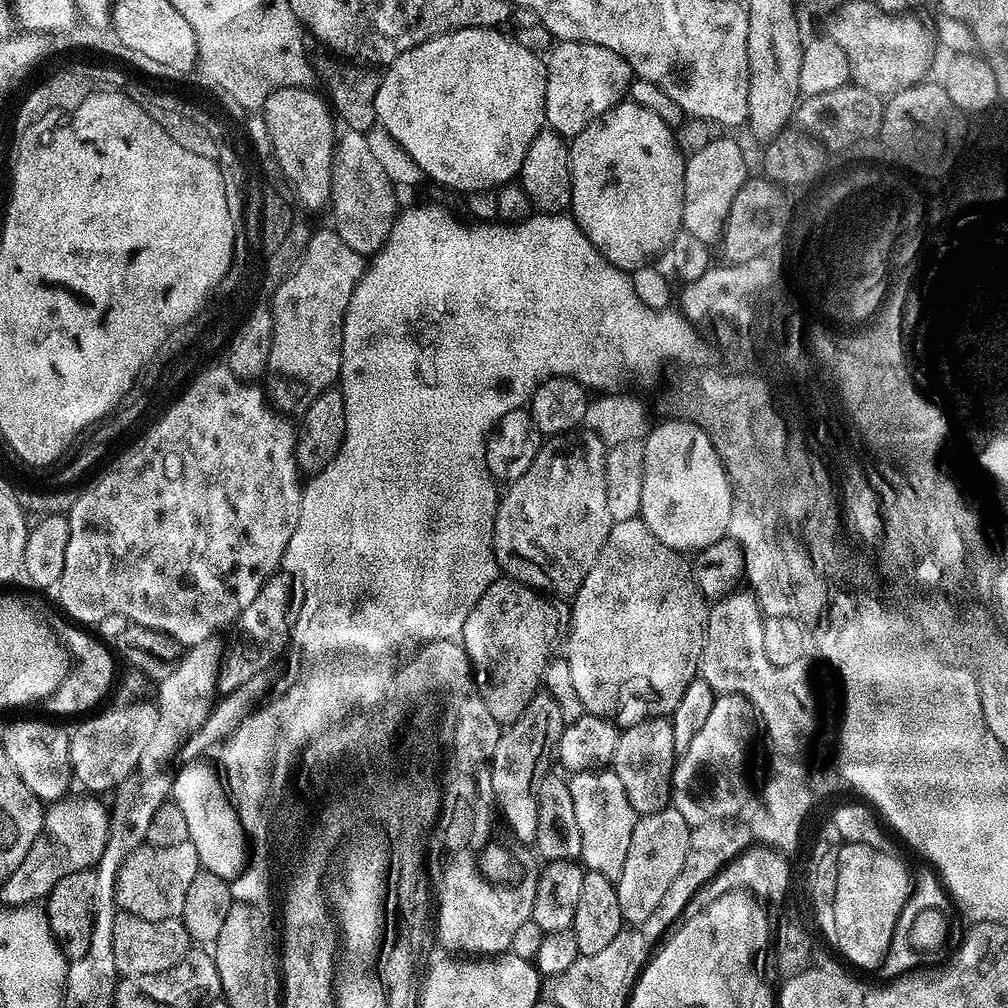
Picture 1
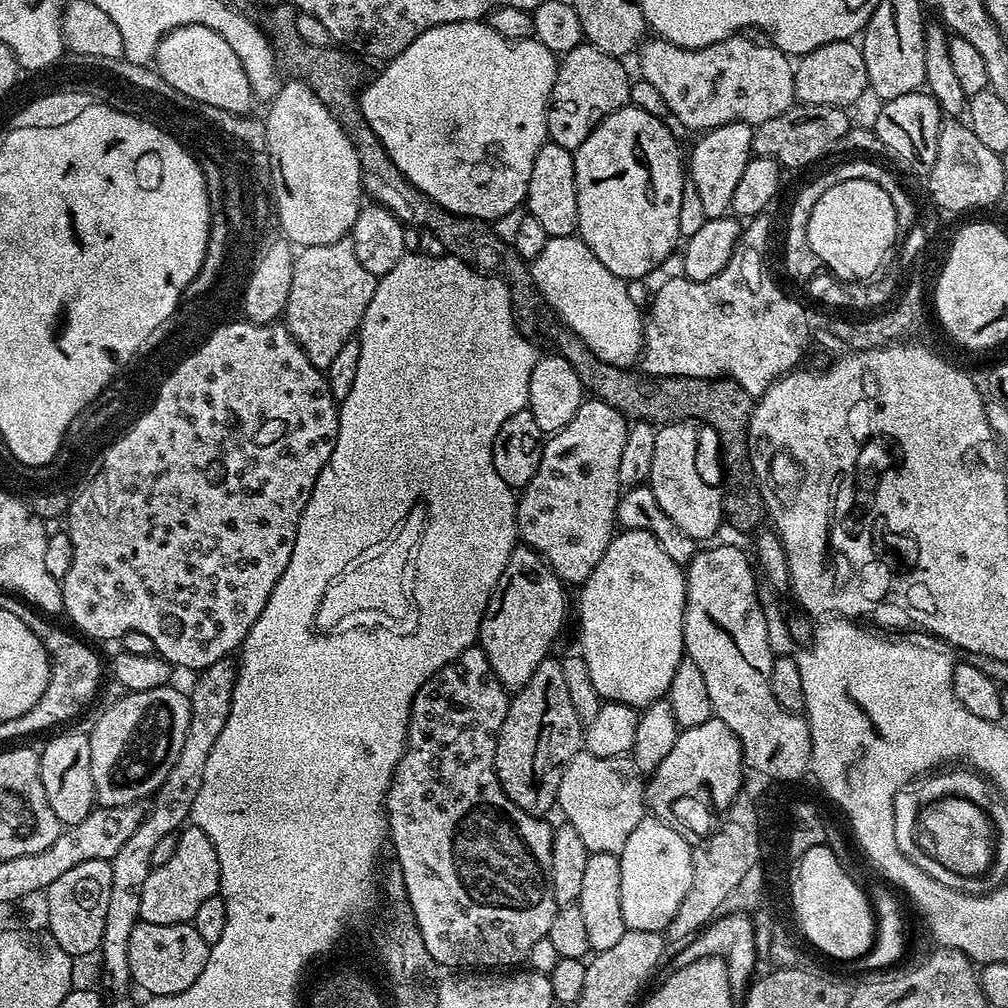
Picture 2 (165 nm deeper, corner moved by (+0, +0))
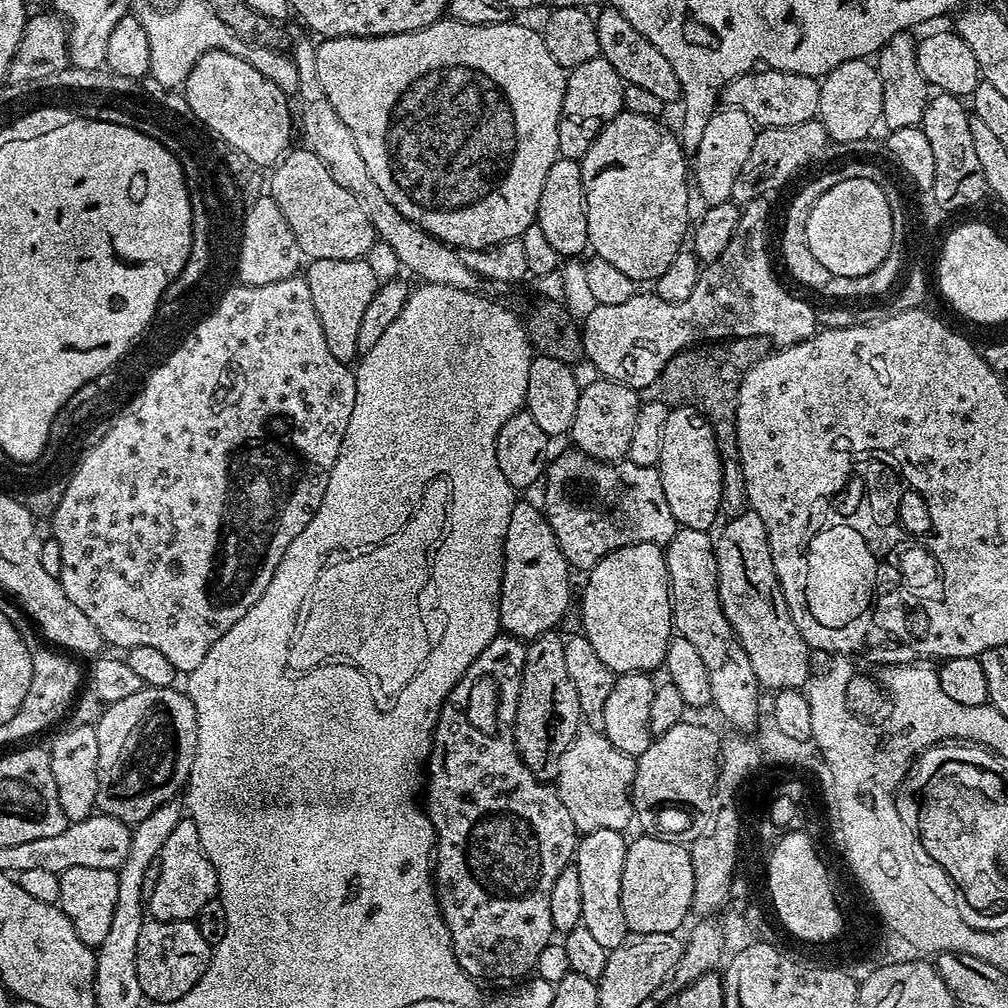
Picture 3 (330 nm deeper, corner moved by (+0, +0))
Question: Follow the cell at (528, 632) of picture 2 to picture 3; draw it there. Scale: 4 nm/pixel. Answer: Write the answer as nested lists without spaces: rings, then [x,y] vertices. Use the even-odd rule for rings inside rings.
[[[517,502],[514,510],[510,510],[510,522],[506,526],[504,539],[504,573],[500,583],[500,626],[507,635],[531,642],[544,632],[551,632],[556,623],[564,616],[568,608],[568,599],[572,596],[572,588],[568,585],[570,565],[558,546],[558,538],[545,518],[543,511],[532,504]]]

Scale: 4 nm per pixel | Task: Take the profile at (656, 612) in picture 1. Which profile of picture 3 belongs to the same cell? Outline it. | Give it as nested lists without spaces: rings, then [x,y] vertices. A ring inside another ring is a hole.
[[[642,542],[627,544],[610,554],[606,554],[587,573],[584,597],[580,600],[580,612],[584,615],[583,635],[598,653],[598,658],[606,662],[611,672],[646,672],[659,669],[664,663],[668,643],[674,635],[672,623],[672,602],[668,598],[668,571],[664,548],[658,544]]]

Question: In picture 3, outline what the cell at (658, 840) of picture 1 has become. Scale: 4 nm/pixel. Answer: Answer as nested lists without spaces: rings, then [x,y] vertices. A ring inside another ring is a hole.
[[[640,834],[636,841],[629,843],[626,866],[622,866],[622,914],[626,914],[629,933],[676,934],[692,912],[691,854],[684,844],[675,844],[672,840],[675,839],[660,834]]]

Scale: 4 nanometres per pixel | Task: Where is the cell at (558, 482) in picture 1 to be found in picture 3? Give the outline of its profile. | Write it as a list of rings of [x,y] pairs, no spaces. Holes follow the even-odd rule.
[[[599,378],[596,382],[580,389],[578,410],[574,410],[574,422],[570,439],[575,447],[595,460],[616,462],[627,457],[630,450],[630,437],[634,431],[634,418],[642,403],[639,391],[616,380]]]

